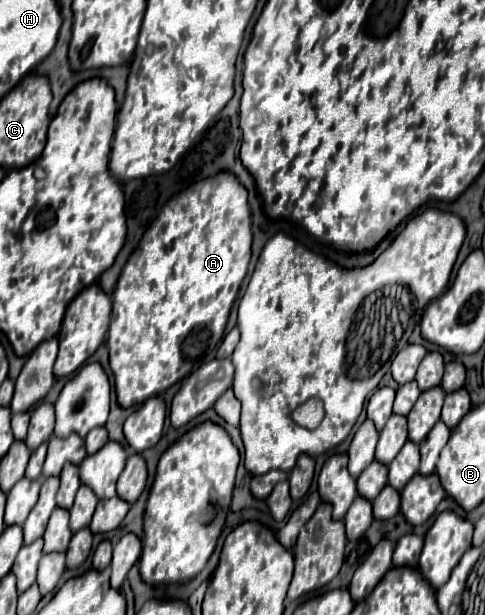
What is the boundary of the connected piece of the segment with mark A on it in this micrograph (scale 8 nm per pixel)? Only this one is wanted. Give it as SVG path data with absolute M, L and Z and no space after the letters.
M223 170L215 176L209 176L201 182L195 182L195 184L175 194L167 202L167 210L161 210L159 216L155 218L155 222L147 228L147 232L143 234L139 246L133 250L127 264L123 266L121 276L117 280L117 288L113 290L113 312L111 312L111 321L107 333L107 348L109 350L109 365L115 378L117 400L123 408L143 404L147 398L159 396L169 386L173 386L177 380L187 376L201 362L201 358L205 356L207 350L217 348L217 344L223 338L223 330L225 330L231 306L233 306L233 302L237 298L237 292L241 288L241 282L247 274L249 258L251 258L251 210L249 210L249 204L247 204L247 190L241 186L241 182L237 180L235 174Z

